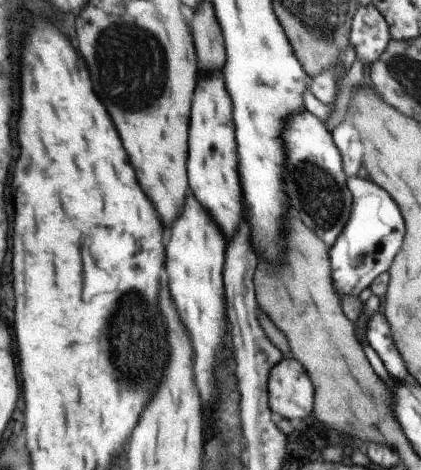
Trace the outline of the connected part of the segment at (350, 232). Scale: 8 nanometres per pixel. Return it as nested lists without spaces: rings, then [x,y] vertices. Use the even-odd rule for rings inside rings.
[[[362,174],[347,179],[347,186],[353,191],[353,215],[349,214],[349,223],[345,222],[345,231],[340,233],[341,239],[336,239],[335,247],[328,249],[332,286],[338,299],[340,295],[357,297],[379,274],[387,271],[403,239],[399,209],[383,189],[367,181]]]

